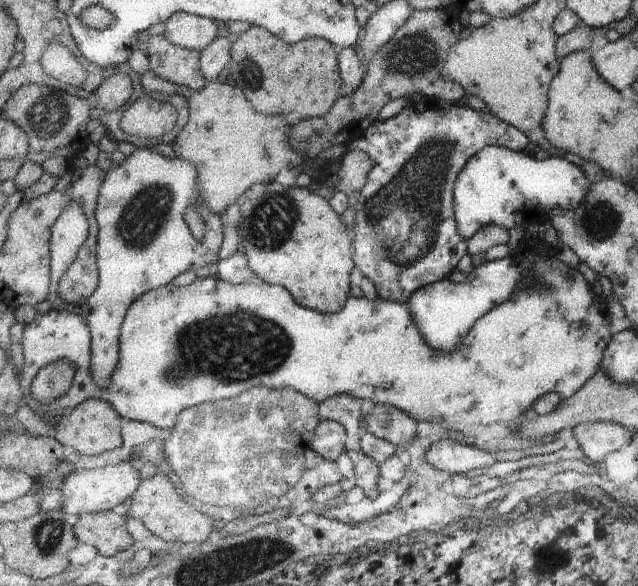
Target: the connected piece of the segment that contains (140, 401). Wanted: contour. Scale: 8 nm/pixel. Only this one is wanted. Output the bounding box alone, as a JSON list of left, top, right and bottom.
[19,254,611,429]

